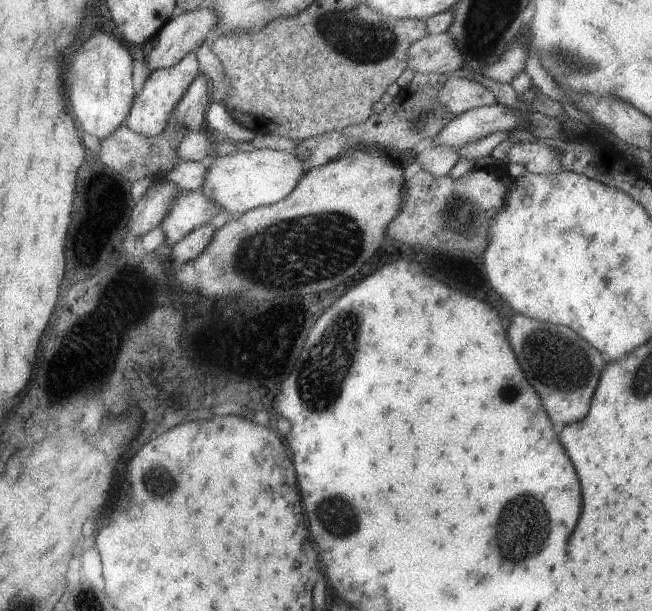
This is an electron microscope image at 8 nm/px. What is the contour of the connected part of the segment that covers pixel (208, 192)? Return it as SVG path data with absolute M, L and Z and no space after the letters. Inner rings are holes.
M252 149L251 151L236 151L232 154L214 156L206 161L207 171L200 191L208 200L219 205L228 214L233 217L240 216L256 207L271 205L286 198L305 173L302 170L303 162L302 159L300 160L288 151L273 149Z

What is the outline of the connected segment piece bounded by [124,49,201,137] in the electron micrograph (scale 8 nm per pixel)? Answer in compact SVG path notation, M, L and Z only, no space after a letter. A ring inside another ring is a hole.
M195 49L187 54L178 64L170 68L156 69L149 74L140 95L135 98L133 106L124 120L124 124L137 132L149 137L155 137L164 131L166 124L169 122L173 110L182 100L186 91L191 87L193 80L201 74L201 66Z

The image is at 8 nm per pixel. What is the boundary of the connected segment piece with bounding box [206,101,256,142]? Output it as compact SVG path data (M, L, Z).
M213 101L208 108L206 114L206 121L209 128L218 132L223 132L229 136L230 140L238 141L252 141L256 132L252 129L247 129L238 121L232 118L232 115L220 104L218 101Z

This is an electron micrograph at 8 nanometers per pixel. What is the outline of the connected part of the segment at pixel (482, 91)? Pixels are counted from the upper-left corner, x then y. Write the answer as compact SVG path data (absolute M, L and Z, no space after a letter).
M450 78L438 91L439 102L448 113L460 113L497 103L494 94L481 83L468 78Z

